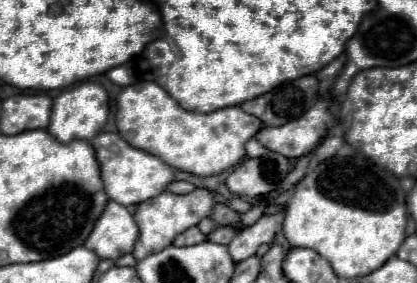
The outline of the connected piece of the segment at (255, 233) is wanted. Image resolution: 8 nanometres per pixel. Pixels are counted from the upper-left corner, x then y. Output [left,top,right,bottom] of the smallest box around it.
[227,209,283,263]

